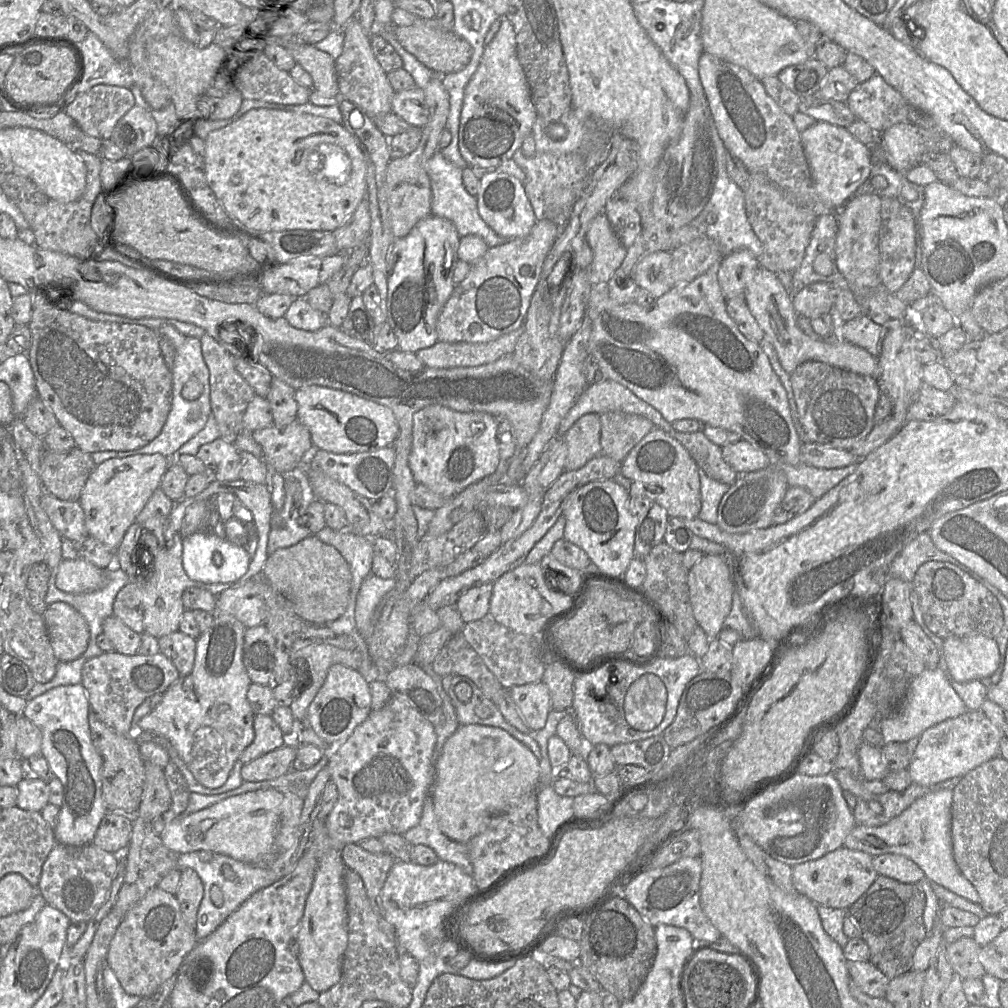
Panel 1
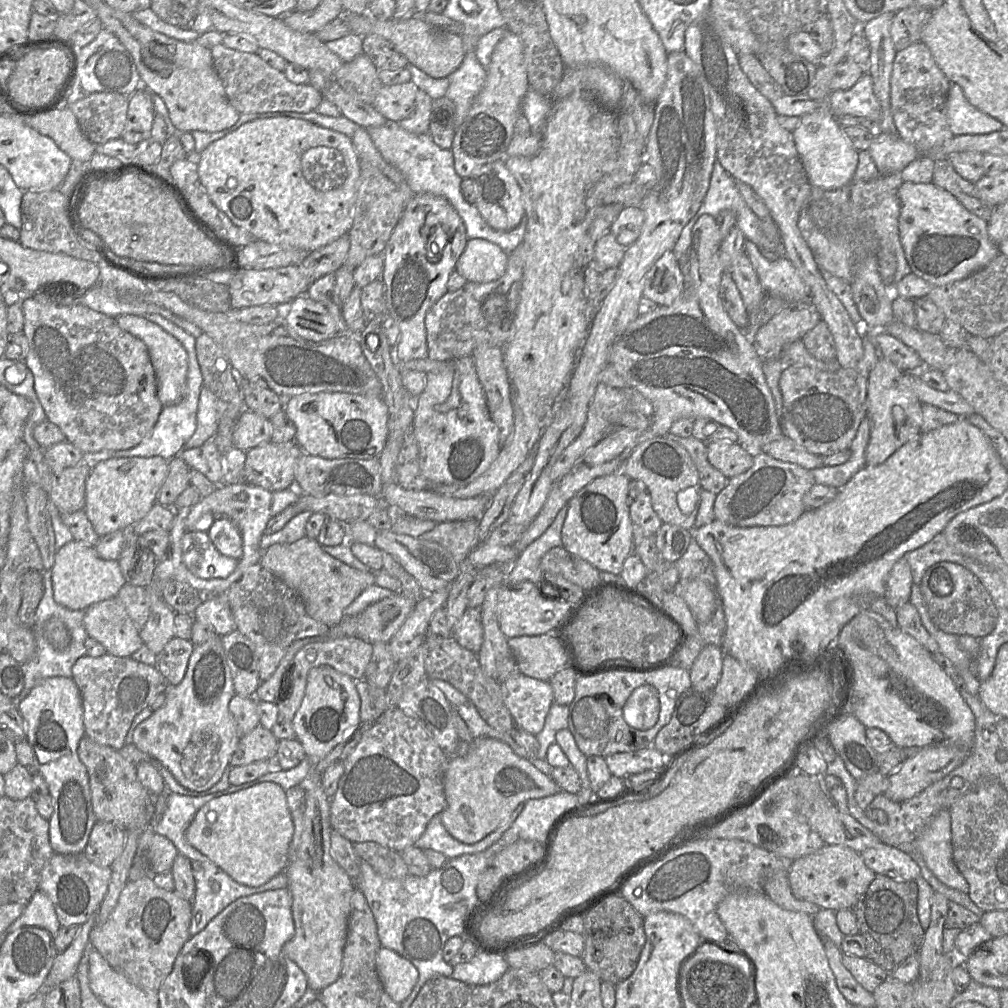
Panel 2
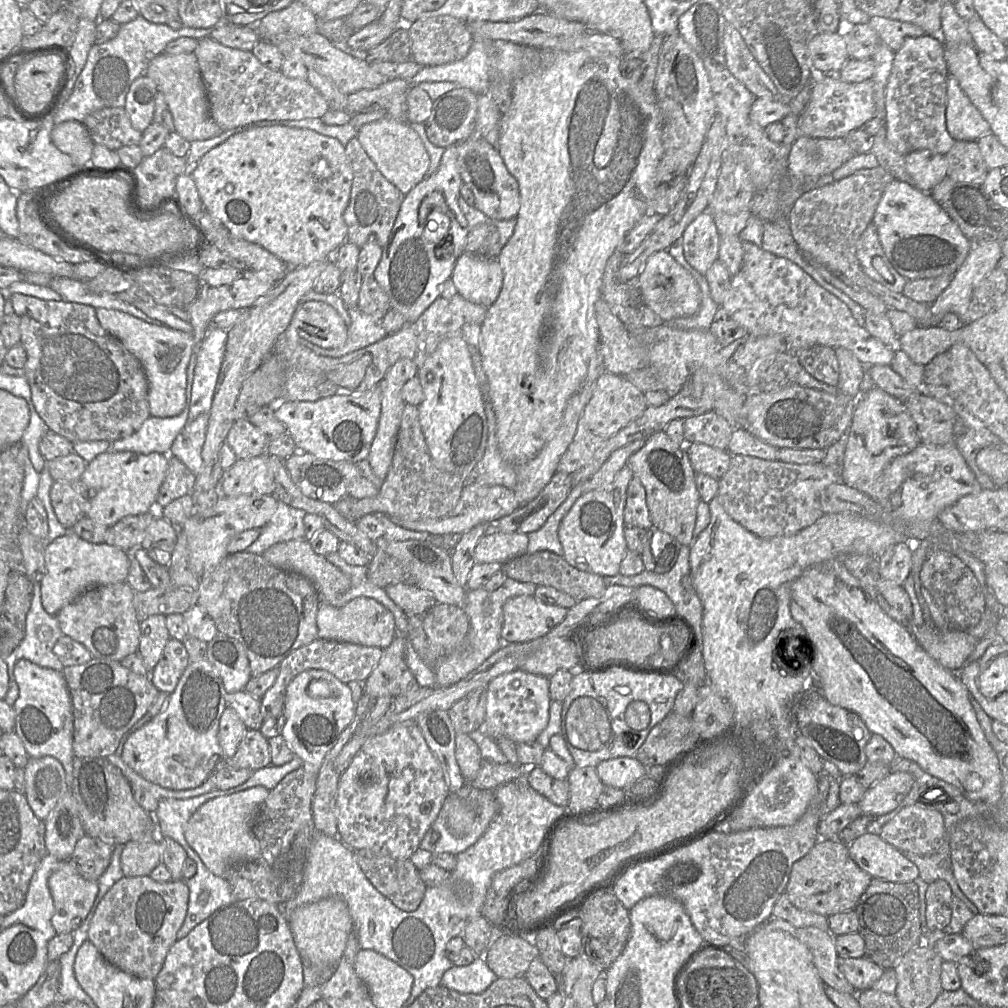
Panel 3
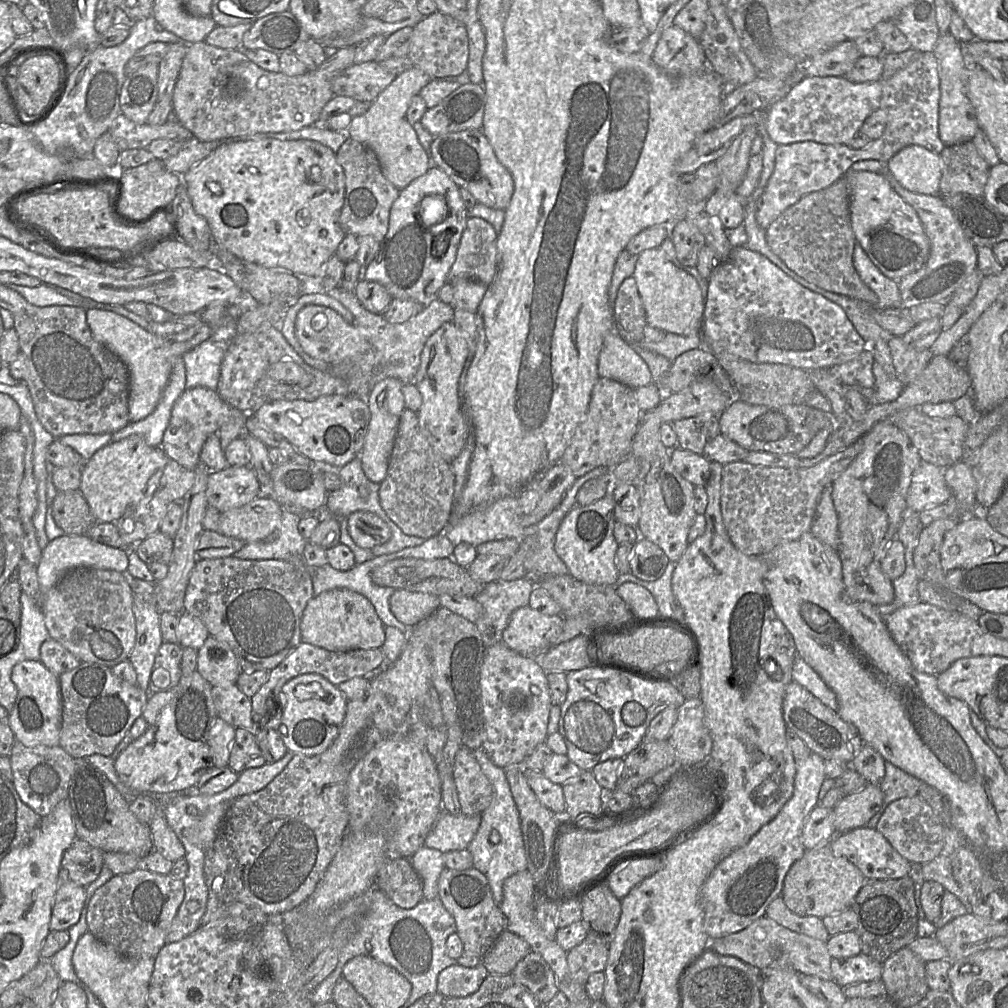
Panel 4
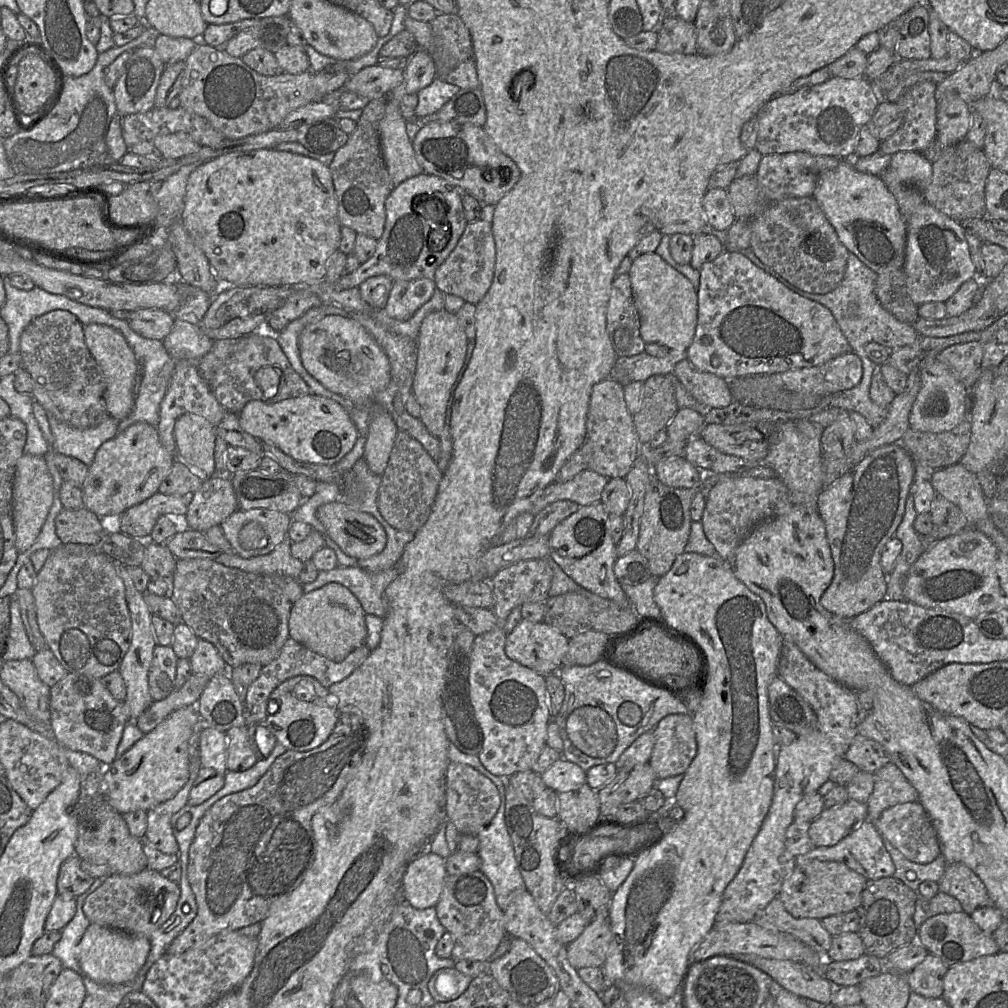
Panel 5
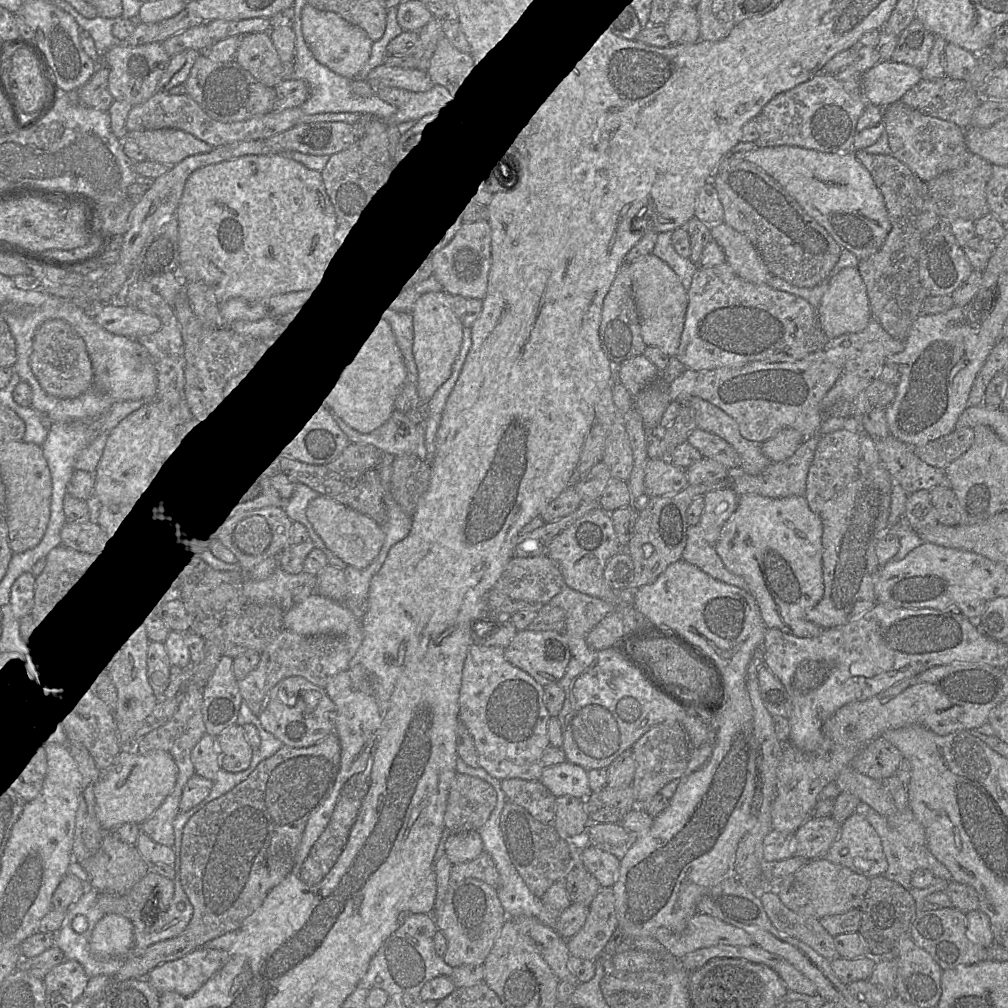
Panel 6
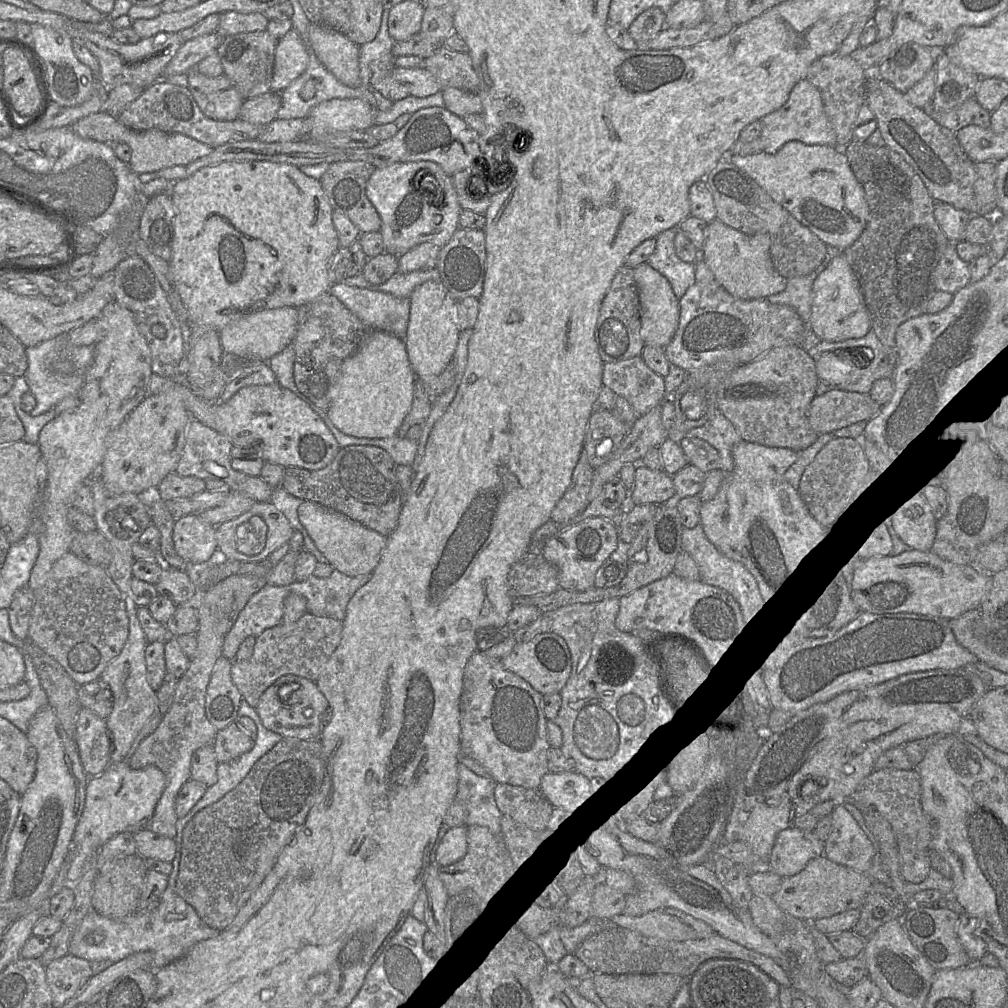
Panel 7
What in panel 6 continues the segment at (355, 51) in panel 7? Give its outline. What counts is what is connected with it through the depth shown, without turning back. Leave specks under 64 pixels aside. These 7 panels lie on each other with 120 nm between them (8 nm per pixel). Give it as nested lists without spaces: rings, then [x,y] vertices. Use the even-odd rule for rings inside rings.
[[[308,3],[302,9],[301,22],[304,39],[316,60],[336,74],[353,80],[370,58],[374,42],[368,34],[340,15],[316,9]]]

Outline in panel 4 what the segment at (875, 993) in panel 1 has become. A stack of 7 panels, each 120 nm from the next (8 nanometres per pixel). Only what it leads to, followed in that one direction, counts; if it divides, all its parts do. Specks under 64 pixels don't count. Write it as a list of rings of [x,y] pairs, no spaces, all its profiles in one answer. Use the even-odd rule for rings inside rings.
[[[860,953],[849,958],[832,958],[831,972],[833,980],[845,988],[855,983],[880,980],[883,964]]]

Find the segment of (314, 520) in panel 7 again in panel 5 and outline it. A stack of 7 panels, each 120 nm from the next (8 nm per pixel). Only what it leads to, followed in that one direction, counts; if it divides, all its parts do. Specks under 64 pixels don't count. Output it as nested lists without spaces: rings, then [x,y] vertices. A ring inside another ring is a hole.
[[[346,501],[325,503],[318,507],[316,515],[326,528],[329,537],[345,554],[357,560],[380,553],[386,545],[387,535],[378,520],[367,512],[352,508]]]

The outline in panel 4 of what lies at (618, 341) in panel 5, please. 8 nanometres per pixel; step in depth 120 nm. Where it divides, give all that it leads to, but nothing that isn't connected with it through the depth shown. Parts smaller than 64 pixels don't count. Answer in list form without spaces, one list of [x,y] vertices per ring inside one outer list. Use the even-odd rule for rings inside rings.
[[[626,278],[613,303],[614,330],[628,344],[644,342],[646,314],[635,279]]]

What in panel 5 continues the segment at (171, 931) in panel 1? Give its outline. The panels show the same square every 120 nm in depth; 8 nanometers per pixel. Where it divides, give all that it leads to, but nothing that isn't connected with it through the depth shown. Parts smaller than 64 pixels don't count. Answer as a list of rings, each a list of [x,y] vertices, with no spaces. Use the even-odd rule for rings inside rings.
[[[149,868],[133,875],[110,875],[83,904],[83,912],[90,923],[120,930],[149,939],[164,924],[177,907],[180,896],[178,883]]]

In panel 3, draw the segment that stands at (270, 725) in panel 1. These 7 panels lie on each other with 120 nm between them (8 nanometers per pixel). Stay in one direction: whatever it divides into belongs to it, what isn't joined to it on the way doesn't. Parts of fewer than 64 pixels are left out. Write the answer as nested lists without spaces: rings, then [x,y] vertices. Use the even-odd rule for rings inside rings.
[[[248,729],[235,754],[224,761],[233,768],[257,770],[271,765],[268,739],[260,730]]]

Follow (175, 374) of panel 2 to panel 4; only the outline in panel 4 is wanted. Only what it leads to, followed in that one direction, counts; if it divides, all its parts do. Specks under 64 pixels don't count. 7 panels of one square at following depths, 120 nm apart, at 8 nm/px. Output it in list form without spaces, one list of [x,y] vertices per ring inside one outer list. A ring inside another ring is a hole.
[[[87,310],[87,324],[95,340],[106,345],[127,366],[129,371],[128,410],[130,422],[150,415],[165,389],[176,360],[183,354],[211,338],[213,329],[205,322],[169,335],[156,335],[130,319],[112,311]]]

